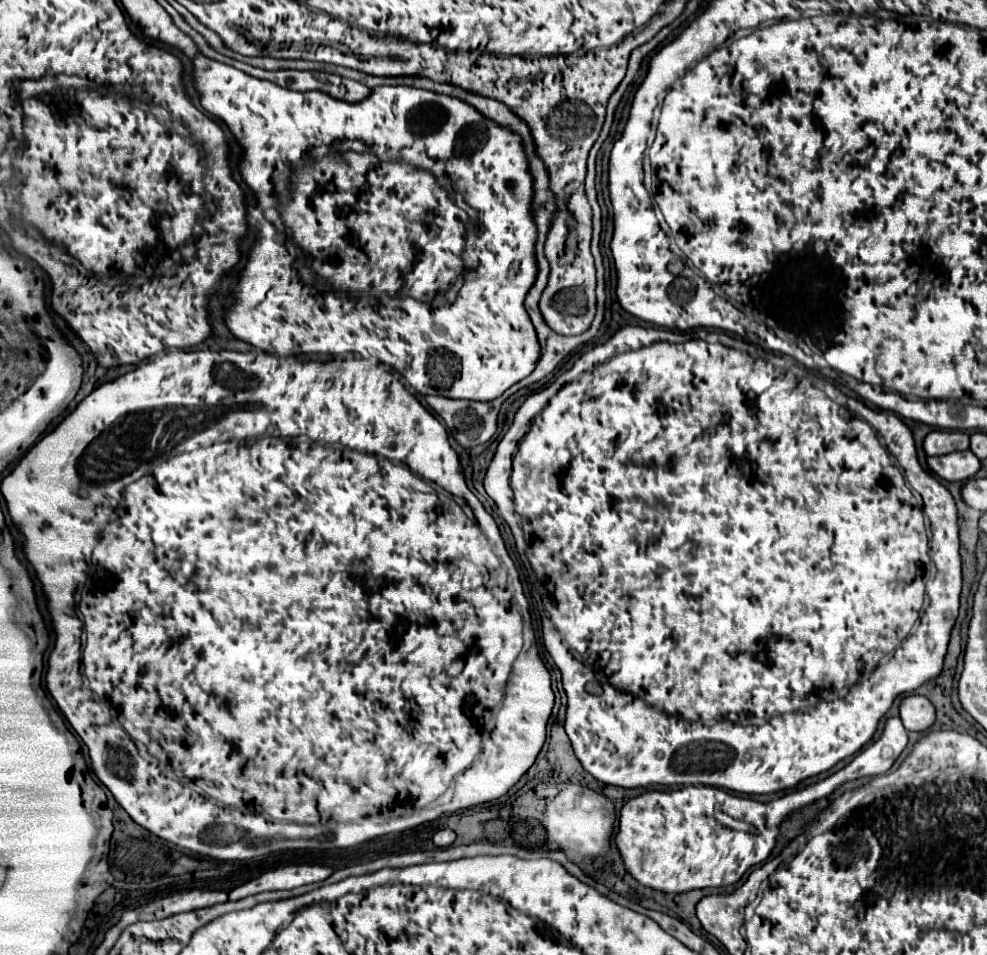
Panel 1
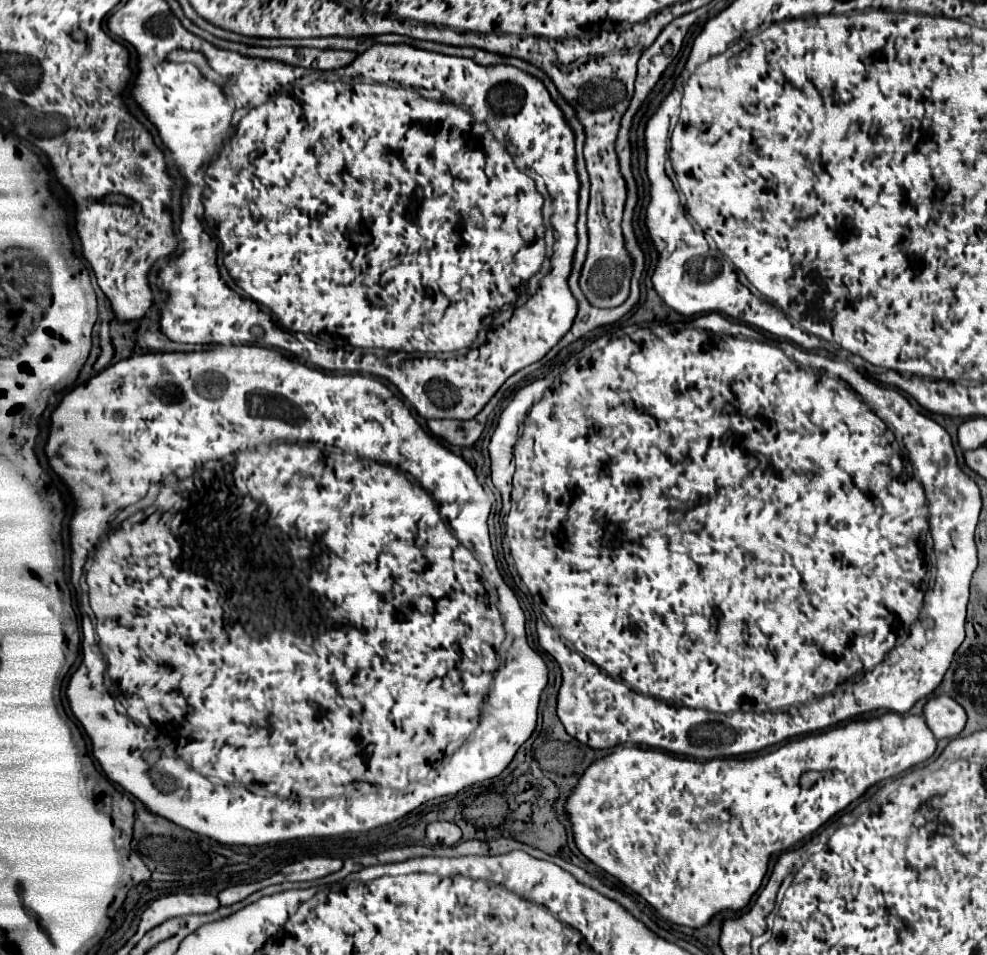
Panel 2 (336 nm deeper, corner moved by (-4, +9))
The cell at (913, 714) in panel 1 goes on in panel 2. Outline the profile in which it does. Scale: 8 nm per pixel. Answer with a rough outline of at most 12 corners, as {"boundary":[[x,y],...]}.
{"boundary":[[947,695],[931,697],[923,717],[935,739],[957,737],[965,711]]}

